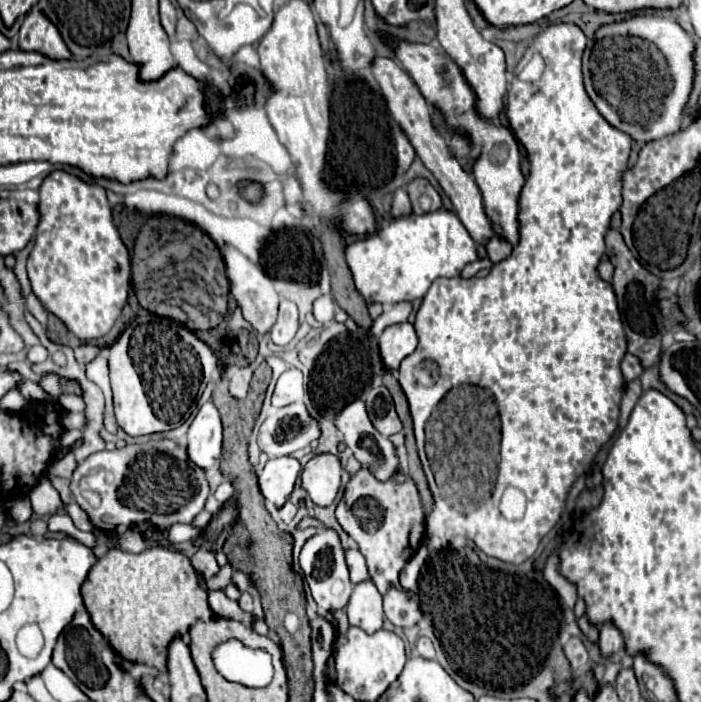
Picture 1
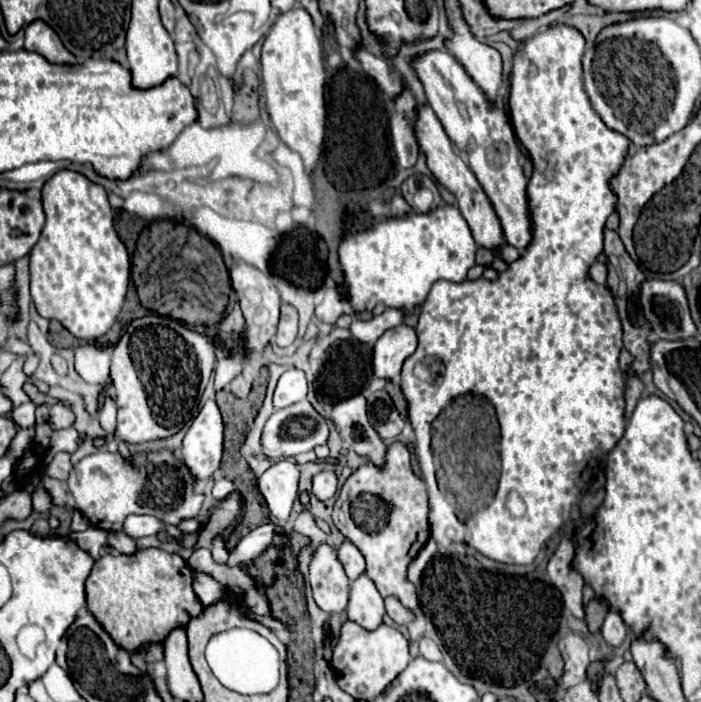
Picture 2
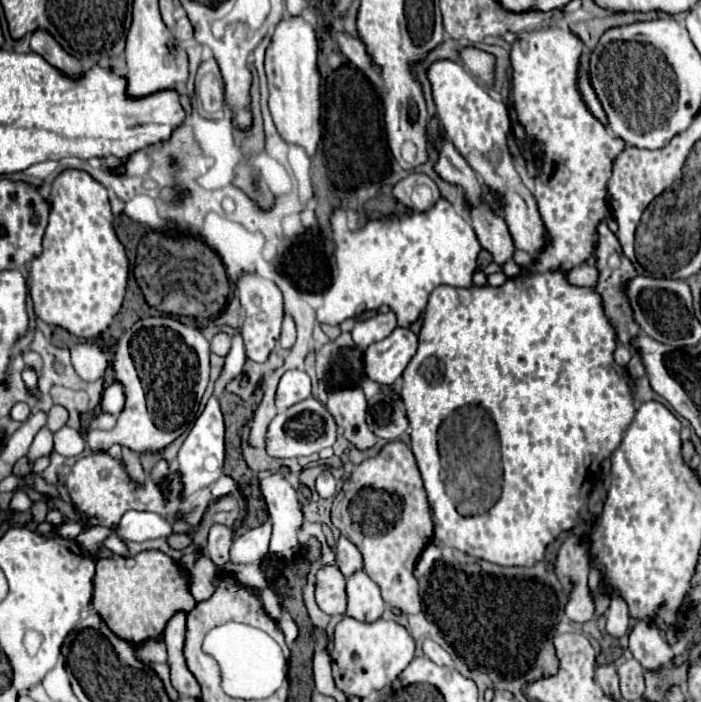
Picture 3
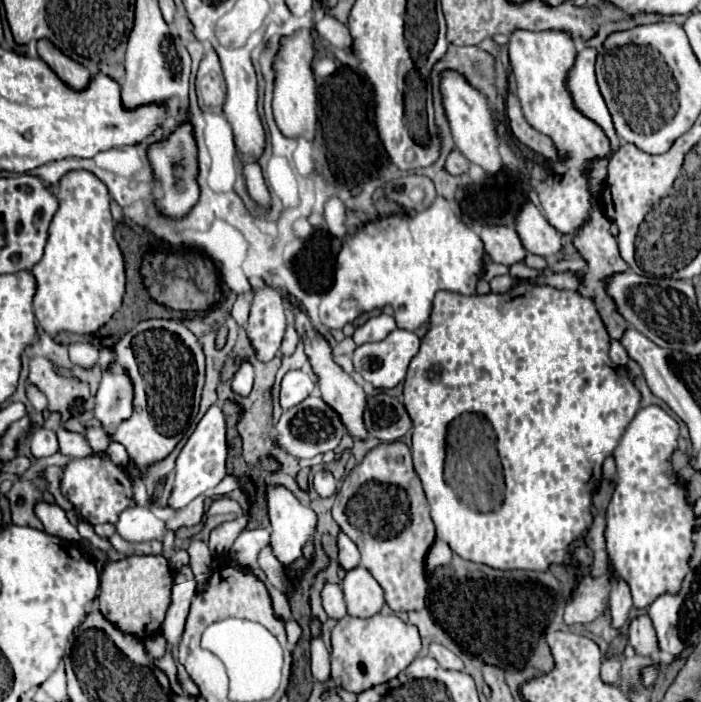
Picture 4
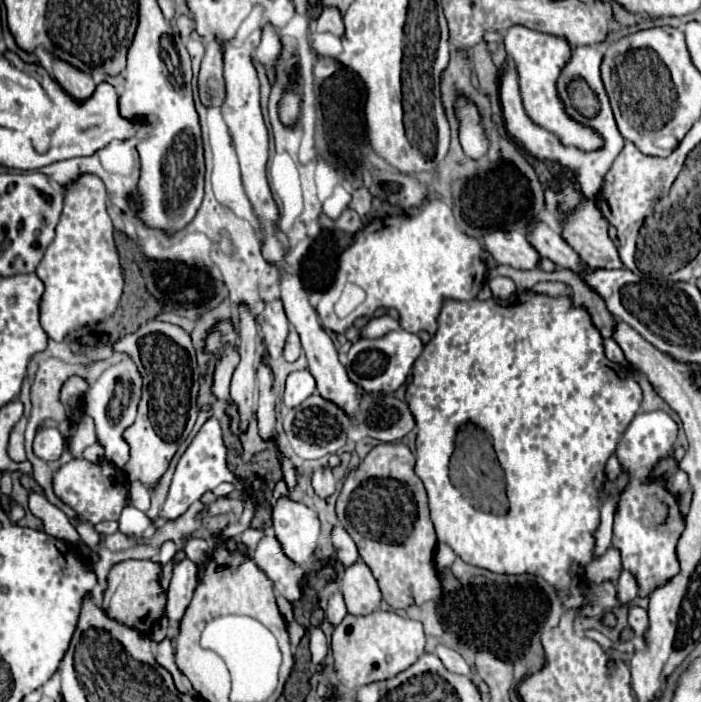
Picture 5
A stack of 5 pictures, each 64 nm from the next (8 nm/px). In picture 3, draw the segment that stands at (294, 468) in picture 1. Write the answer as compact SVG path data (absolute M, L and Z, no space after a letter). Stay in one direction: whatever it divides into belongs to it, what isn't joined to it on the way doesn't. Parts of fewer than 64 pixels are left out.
M286 468L274 476L260 480L262 494L266 498L268 514L272 520L270 556L280 560L292 560L300 552L298 534L304 526L304 512L296 498L294 488L286 480Z

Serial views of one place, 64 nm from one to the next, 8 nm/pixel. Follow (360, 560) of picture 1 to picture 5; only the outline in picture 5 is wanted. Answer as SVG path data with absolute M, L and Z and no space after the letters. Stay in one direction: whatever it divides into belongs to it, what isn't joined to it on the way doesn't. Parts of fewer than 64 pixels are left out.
M340 524L334 526L332 530L332 544L336 548L336 556L344 566L350 566L358 560L358 550L354 540L348 536L348 532L344 532L344 528L340 528Z

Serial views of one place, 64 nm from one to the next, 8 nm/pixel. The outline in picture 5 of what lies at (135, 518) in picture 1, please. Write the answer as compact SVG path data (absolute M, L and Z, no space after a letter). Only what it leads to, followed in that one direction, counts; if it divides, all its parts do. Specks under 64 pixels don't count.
M84 458L80 460L70 460L68 464L60 466L54 474L52 480L54 494L68 504L80 518L86 522L98 524L104 520L118 520L122 508L128 504L128 482L122 470L114 468L106 460L100 464L86 462Z

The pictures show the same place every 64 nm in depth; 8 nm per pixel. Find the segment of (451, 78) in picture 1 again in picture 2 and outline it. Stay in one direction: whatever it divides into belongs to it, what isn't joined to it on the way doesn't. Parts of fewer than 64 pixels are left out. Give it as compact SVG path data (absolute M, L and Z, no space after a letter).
M446 50L428 52L414 62L416 74L424 84L428 102L442 122L448 138L468 152L468 164L488 194L506 236L506 242L518 250L526 250L532 242L532 214L526 192L526 178L518 164L518 146L514 128L506 110L488 100L480 86L466 74L464 66Z

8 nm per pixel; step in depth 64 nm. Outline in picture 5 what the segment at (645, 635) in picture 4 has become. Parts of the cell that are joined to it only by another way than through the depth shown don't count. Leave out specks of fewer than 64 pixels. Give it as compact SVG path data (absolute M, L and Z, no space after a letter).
M630 606L628 608L628 622L630 622L634 634L638 638L642 638L644 632L646 632L646 626L648 626L648 614L646 614L646 610L640 608L640 606Z

